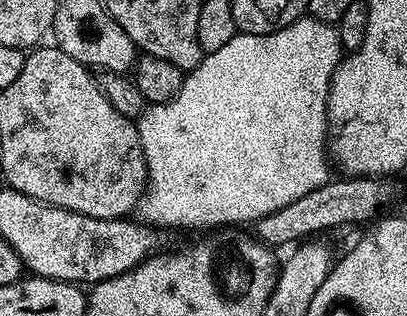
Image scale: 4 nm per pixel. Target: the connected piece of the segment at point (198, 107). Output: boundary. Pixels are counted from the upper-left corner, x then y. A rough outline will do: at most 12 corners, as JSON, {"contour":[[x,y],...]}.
{"contour":[[236,33],[137,125],[152,227],[254,224],[329,180],[345,57]]}

